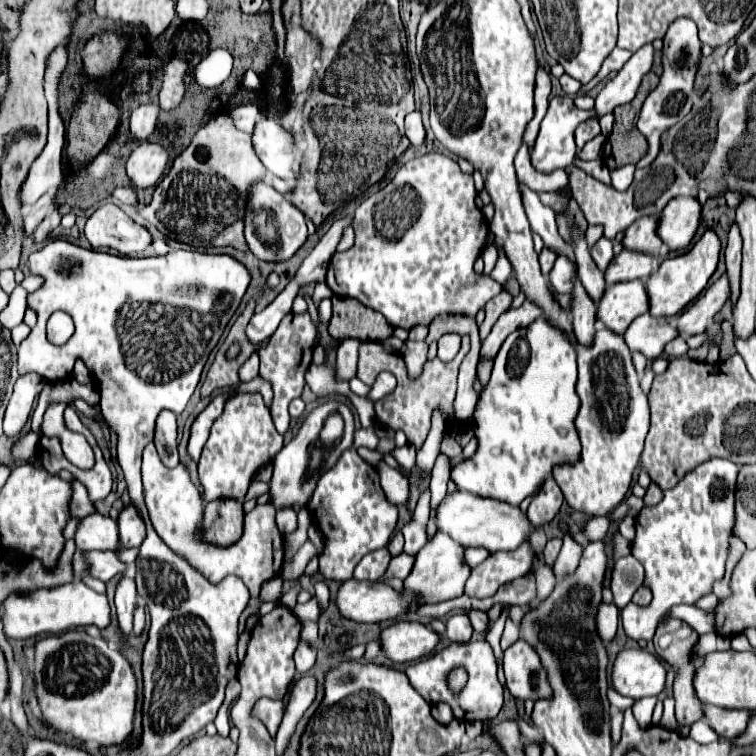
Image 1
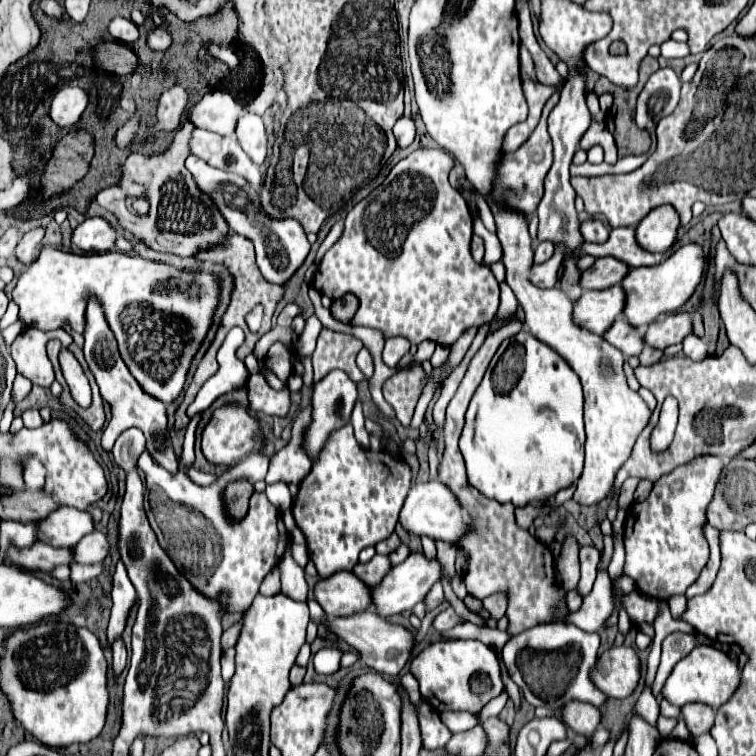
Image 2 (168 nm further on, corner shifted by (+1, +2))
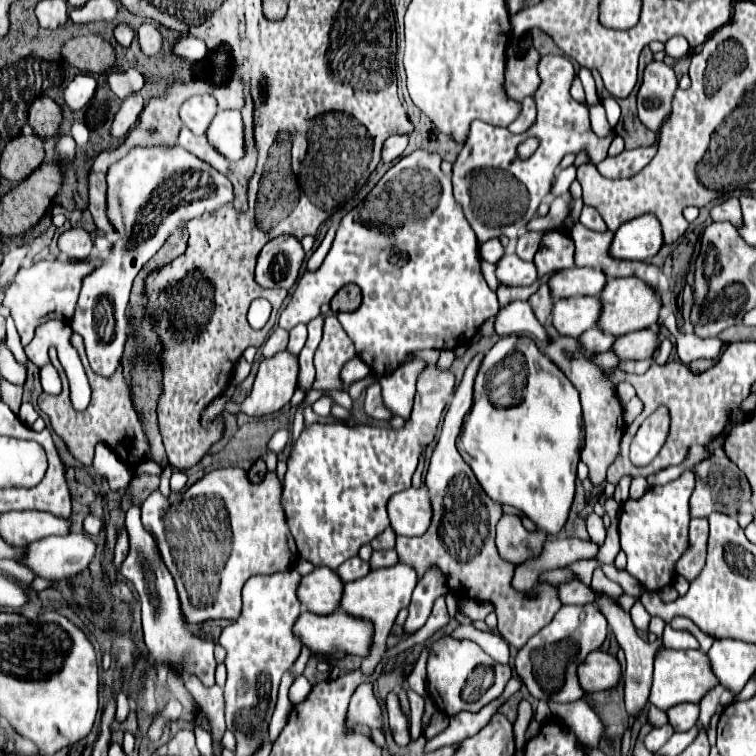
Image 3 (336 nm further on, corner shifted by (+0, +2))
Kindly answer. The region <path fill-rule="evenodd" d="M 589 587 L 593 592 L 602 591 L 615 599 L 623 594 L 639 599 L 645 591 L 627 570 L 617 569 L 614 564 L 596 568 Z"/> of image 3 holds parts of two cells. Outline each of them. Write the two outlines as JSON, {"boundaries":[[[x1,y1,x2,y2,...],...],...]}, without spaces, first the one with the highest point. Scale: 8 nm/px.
{"boundaries":[[[614,564,601,565,600,569,611,581,617,582,622,589,625,590,625,594,640,598,640,595,645,591,644,588,632,577,627,570,617,569]],[[600,568,595,569,592,576,592,582,589,587,593,592,602,591,615,599,618,599,618,597,620,598,623,594,625,594,625,590,622,589,617,582,608,579]]]}

